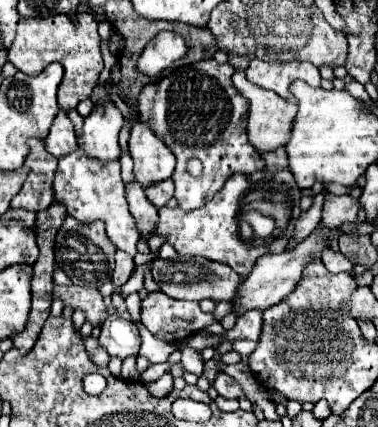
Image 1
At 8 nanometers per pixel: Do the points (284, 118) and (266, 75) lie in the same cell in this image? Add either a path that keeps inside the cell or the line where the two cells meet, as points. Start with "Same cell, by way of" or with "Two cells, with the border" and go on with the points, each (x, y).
Two cells, with the border (245, 71), (246, 78), (252, 84), (266, 90), (271, 90), (285, 98), (288, 102), (296, 102)

